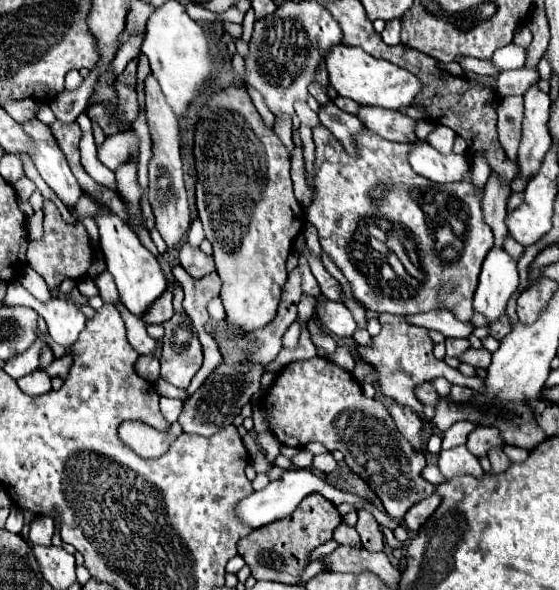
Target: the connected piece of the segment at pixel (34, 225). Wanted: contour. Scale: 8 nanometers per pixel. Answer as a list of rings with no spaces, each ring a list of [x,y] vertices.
[[[37,211],[29,221],[27,221],[27,229],[29,229],[29,239],[37,241],[43,235],[43,213]]]

